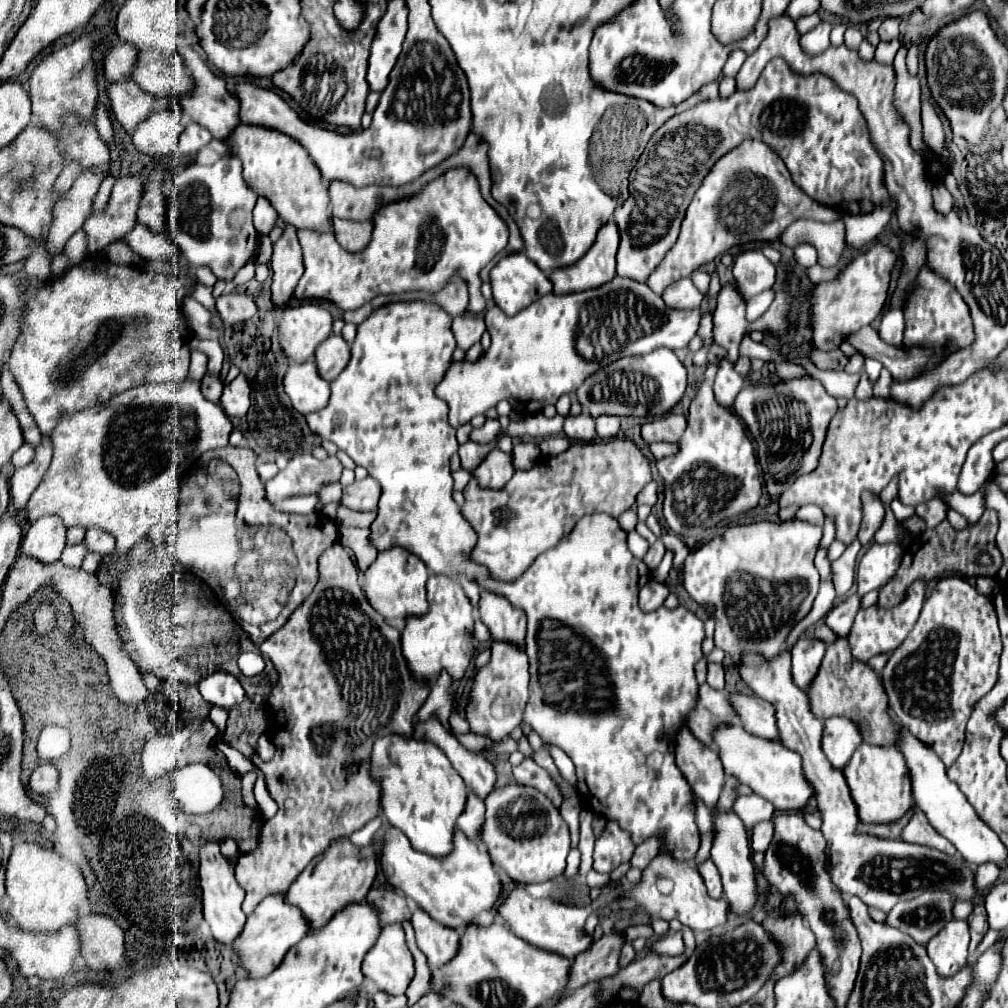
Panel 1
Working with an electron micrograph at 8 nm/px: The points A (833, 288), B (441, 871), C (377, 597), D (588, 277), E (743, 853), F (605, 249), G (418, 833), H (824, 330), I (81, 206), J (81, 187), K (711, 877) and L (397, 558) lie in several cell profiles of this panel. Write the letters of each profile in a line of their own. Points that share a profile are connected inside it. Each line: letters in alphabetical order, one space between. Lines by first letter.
A H
B
C L
D F
E
G
I J
K

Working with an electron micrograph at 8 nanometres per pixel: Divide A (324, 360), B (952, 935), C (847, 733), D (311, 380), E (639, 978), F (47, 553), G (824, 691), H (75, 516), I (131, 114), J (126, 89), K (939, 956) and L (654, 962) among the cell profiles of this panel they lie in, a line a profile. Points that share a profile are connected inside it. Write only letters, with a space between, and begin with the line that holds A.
A
B K
C
D
E L
F
G
H
I J

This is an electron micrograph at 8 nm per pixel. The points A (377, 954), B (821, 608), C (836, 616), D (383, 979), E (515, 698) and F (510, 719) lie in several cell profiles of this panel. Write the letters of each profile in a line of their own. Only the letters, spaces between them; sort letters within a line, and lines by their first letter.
A D
B
C
E F

